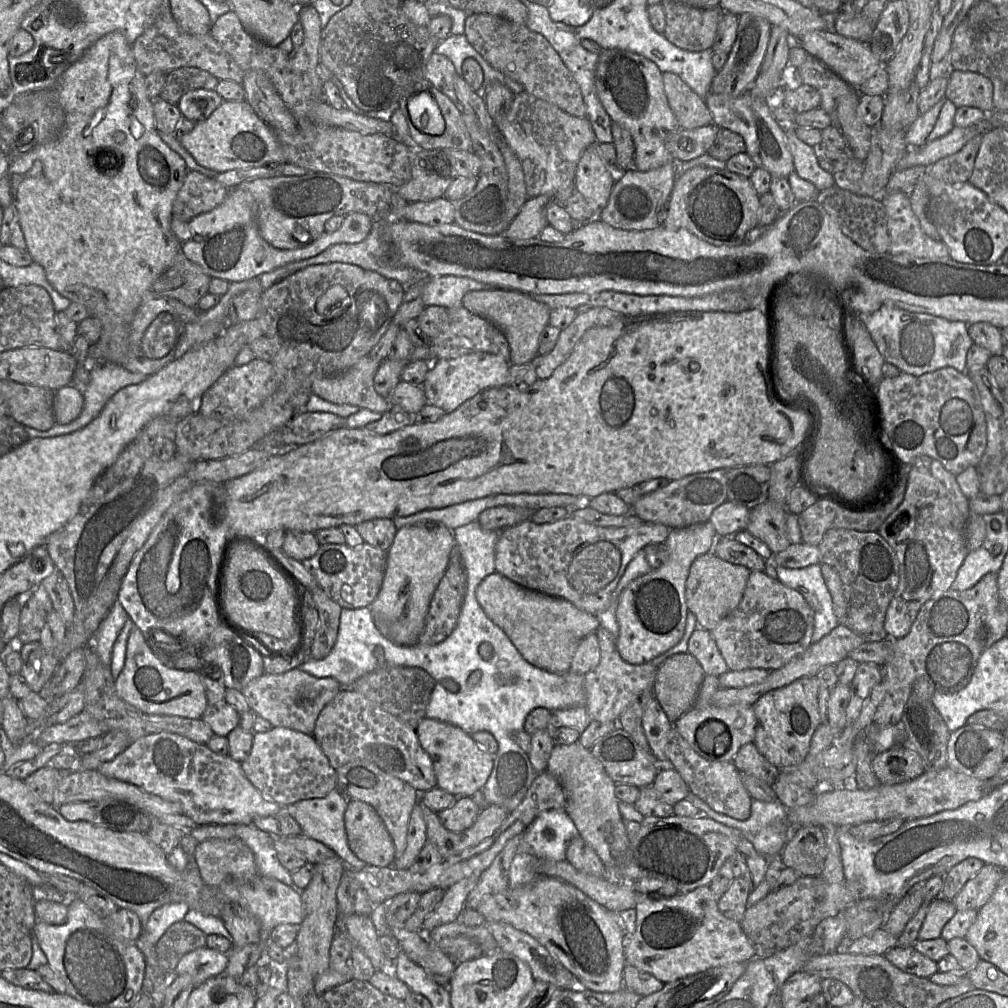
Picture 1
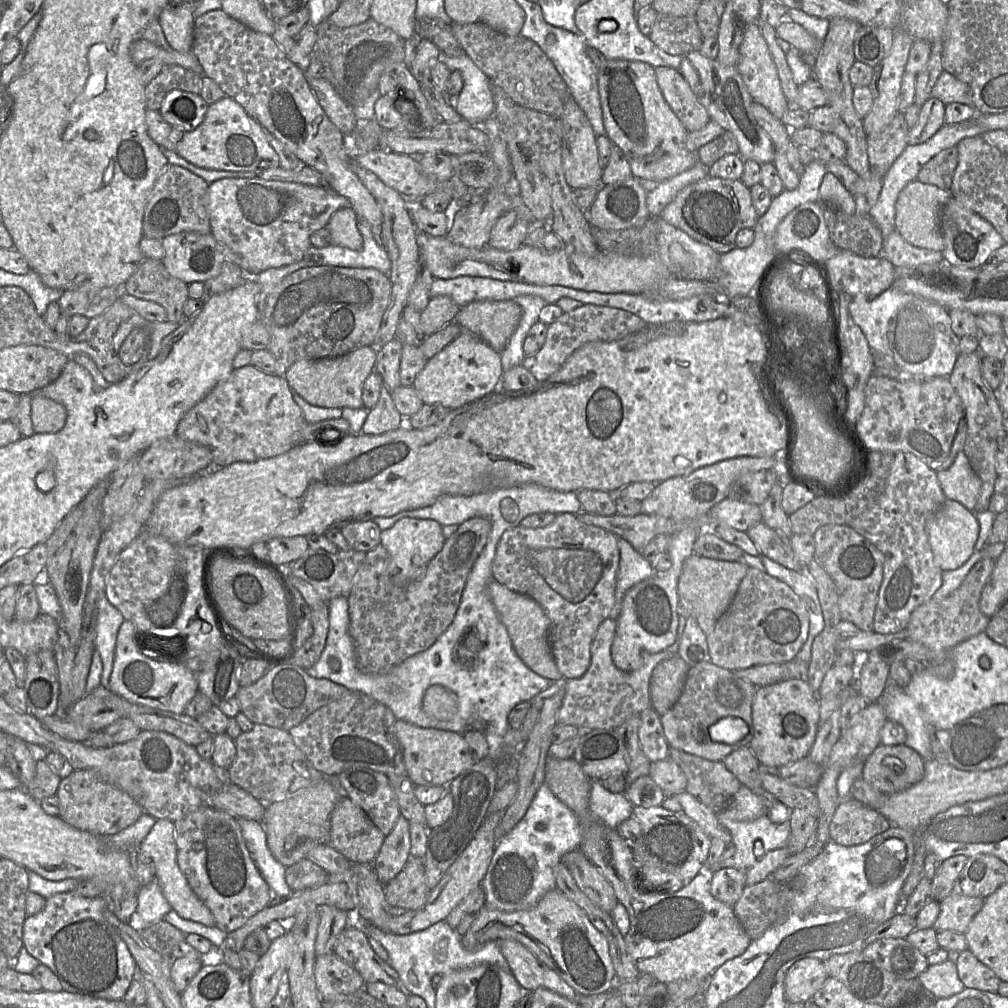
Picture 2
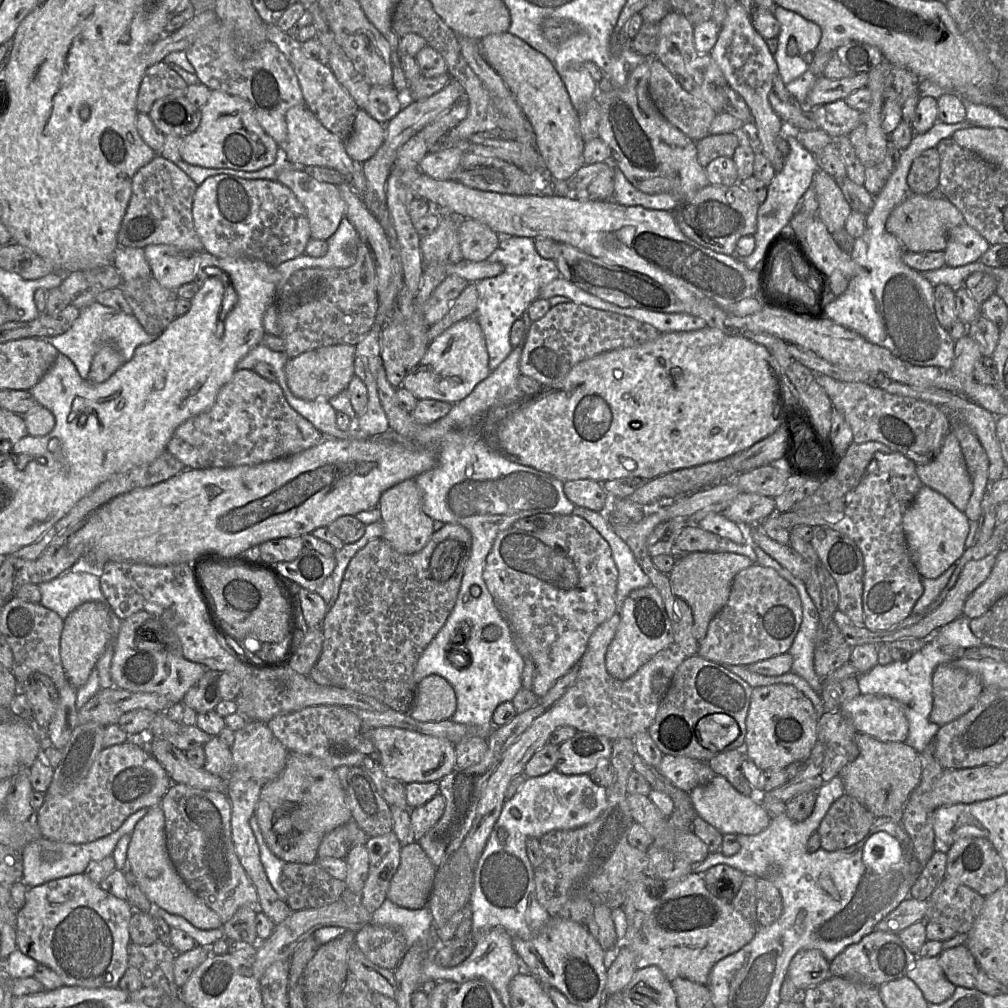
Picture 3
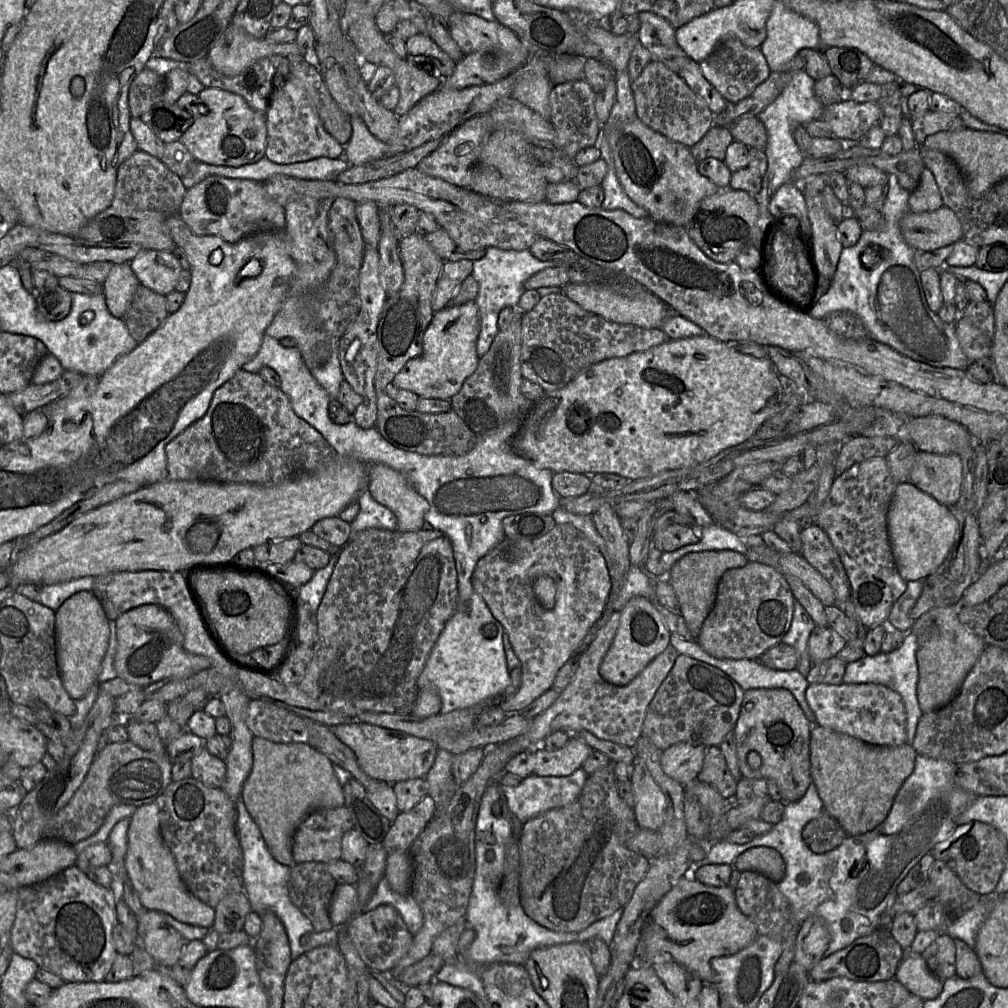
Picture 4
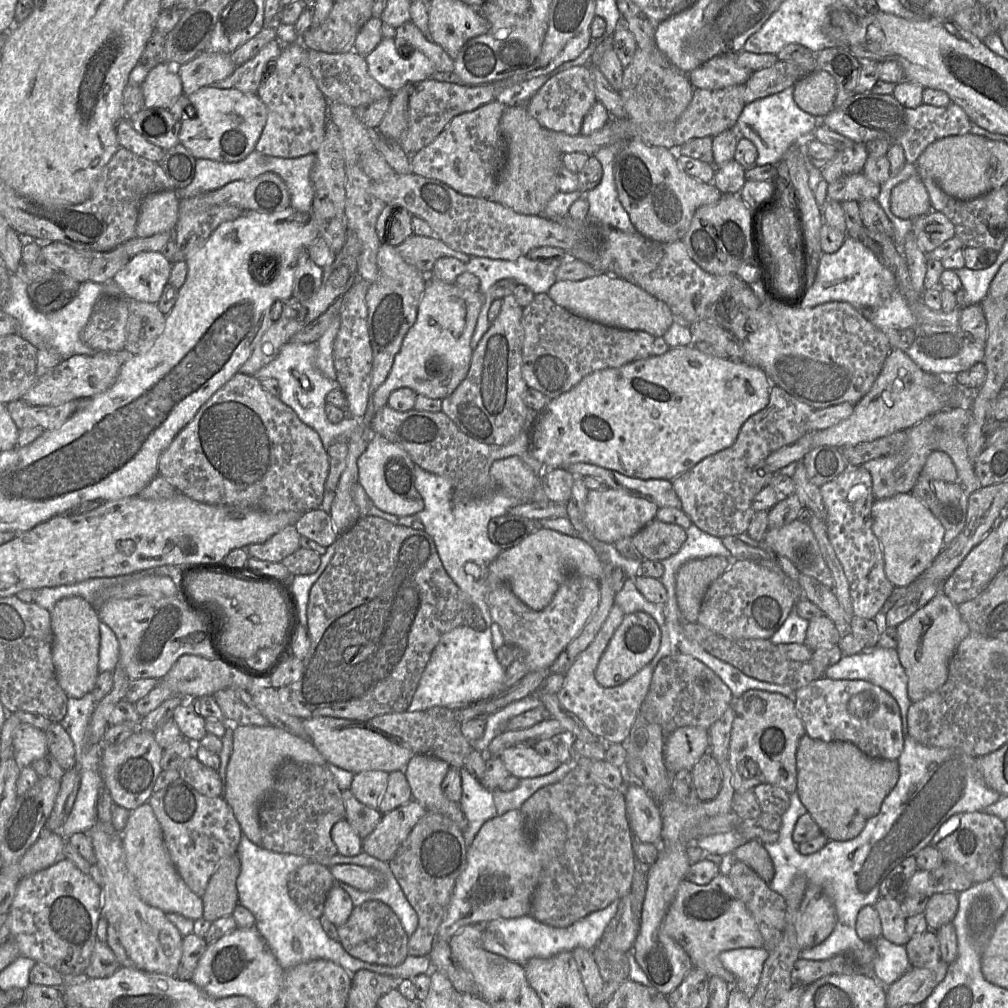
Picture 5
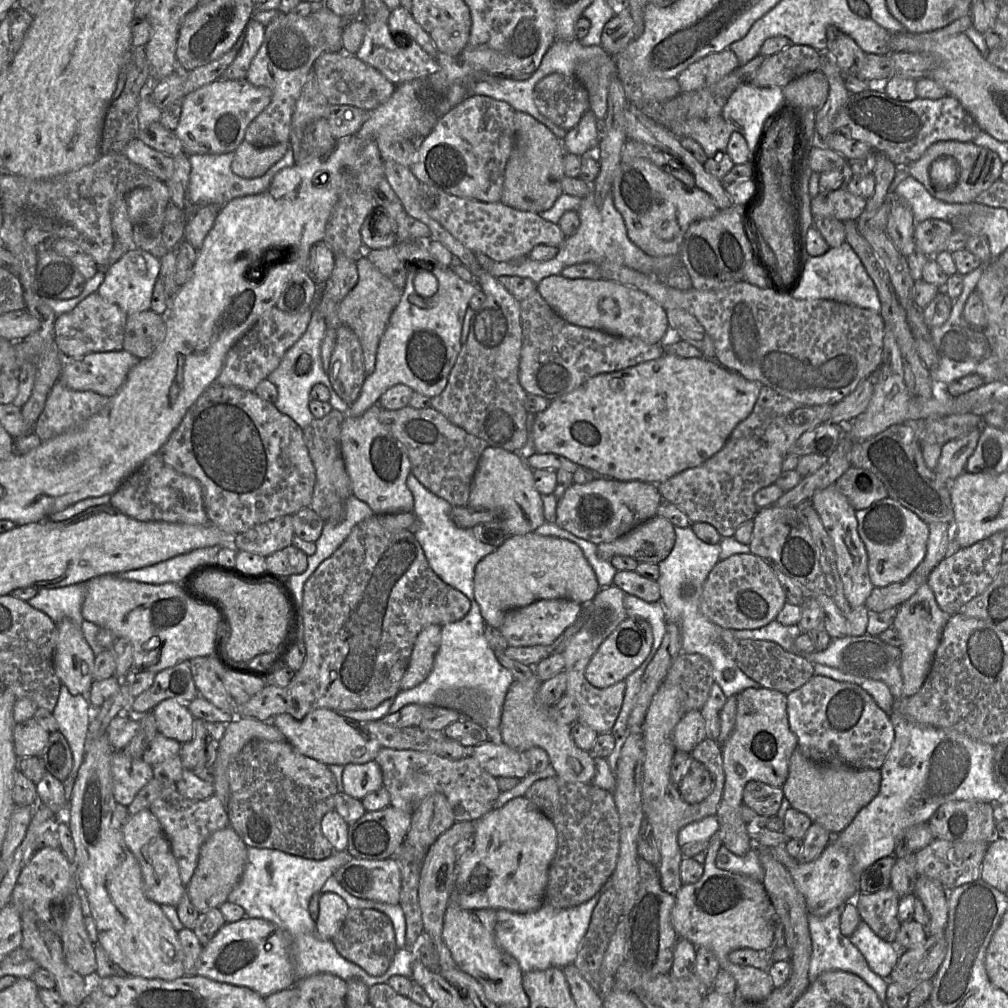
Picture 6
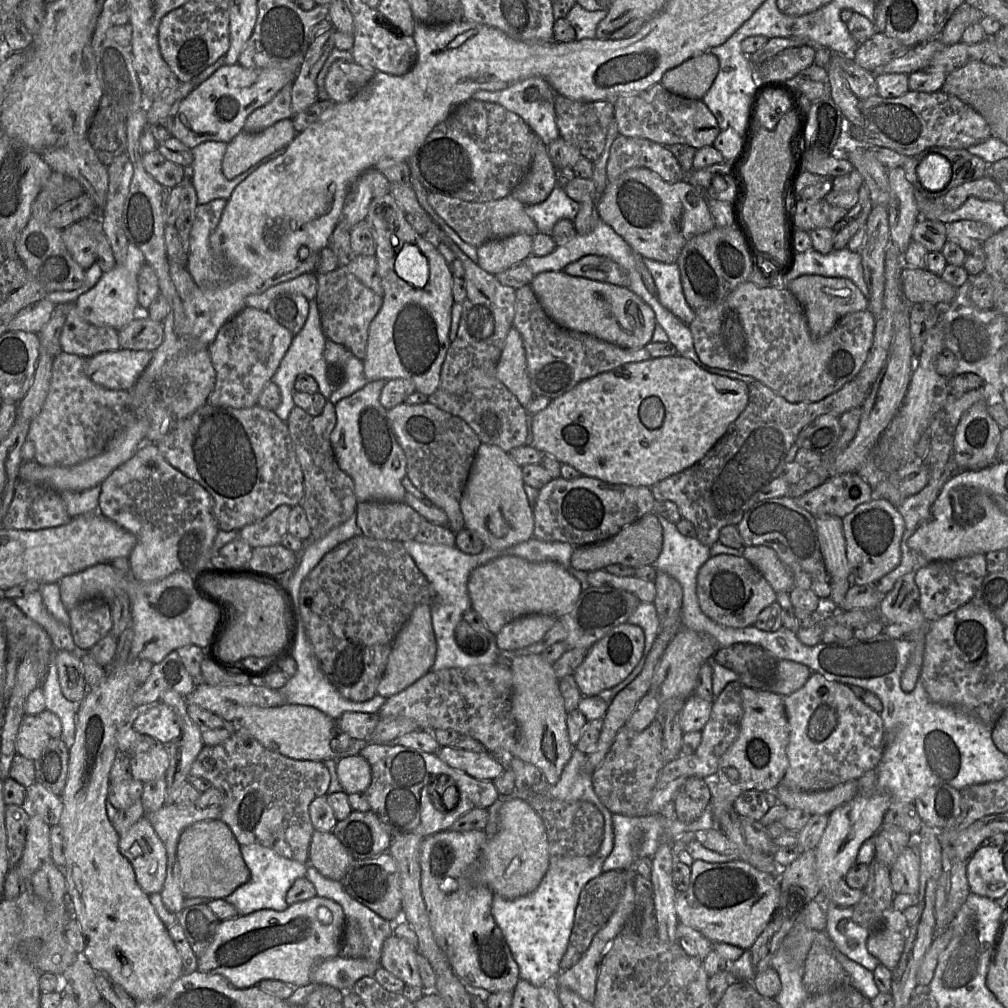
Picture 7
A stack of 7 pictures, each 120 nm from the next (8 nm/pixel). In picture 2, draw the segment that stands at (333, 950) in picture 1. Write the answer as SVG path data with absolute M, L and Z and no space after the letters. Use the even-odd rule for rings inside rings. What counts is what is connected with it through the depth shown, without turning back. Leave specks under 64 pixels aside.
M334 952L317 957L314 976L323 1002L355 993L366 985L361 974Z

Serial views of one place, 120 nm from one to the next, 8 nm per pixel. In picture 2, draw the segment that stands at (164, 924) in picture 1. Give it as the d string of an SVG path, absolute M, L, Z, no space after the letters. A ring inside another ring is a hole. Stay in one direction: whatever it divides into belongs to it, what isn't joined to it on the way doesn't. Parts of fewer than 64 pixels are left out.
M156 878L149 885L141 887L137 895L137 909L131 919L140 922L142 929L152 923L164 921L166 914L172 910Z

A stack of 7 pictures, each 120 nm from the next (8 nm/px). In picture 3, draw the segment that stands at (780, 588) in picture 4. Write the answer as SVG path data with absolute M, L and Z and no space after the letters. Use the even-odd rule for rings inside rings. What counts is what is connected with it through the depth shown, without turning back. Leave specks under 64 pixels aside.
M752 564L733 578L725 606L712 618L698 655L719 665L749 665L788 652L802 622L795 587L773 568Z

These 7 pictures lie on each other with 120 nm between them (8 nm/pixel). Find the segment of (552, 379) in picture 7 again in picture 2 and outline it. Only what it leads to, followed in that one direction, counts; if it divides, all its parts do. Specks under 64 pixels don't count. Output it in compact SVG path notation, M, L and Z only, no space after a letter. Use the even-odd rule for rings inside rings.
M584 304L563 314L547 327L545 343L537 354L525 356L520 364L538 381L547 380L556 373L567 358L578 348L588 342L615 341L623 339L647 327L647 323L637 315L618 308Z

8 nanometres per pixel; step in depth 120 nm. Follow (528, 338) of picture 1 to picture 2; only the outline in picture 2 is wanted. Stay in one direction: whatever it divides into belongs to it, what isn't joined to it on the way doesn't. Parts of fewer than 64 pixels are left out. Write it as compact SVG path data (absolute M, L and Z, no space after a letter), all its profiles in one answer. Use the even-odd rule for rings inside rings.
M513 300L473 301L458 310L456 321L499 354L517 329L521 307Z

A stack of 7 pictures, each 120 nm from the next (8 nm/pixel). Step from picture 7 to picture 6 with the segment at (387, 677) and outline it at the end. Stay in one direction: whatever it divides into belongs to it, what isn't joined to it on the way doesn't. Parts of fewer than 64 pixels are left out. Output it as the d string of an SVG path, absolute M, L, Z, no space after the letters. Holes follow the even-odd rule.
M428 625L418 634L407 669L401 679L401 690L415 687L429 676L440 647L441 627Z

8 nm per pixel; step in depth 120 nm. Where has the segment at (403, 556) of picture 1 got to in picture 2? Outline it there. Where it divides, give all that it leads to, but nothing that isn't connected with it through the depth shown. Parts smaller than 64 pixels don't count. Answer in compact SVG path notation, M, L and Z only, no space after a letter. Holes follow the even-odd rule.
M404 517L391 528L382 530L381 544L388 551L393 563L391 581L399 587L421 580L430 560L442 549L445 538L442 525L436 520Z

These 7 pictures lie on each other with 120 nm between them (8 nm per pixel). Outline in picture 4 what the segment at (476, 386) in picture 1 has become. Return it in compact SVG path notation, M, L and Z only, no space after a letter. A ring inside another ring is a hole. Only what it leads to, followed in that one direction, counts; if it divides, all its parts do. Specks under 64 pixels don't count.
M476 301L461 305L448 305L434 312L423 336L422 353L410 359L396 374L391 383L391 393L409 390L419 398L450 400L457 394L466 378L477 368L477 340L480 332L480 312Z

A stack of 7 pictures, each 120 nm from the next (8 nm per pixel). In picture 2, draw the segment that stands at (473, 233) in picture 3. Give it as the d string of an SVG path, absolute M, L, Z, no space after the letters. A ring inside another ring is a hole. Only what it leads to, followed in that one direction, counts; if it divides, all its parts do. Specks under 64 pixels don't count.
M509 211L497 220L487 245L501 251L515 250L524 244L531 227L516 212Z

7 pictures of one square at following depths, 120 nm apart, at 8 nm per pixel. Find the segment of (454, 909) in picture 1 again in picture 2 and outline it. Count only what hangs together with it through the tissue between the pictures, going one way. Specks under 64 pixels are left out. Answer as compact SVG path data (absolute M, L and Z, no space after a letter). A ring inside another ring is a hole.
M502 812L489 813L461 855L450 865L438 884L430 891L425 904L404 915L390 916L384 931L409 934L424 930L439 921L445 921L451 911L471 891L481 885L495 850L495 830L502 819L502 814Z

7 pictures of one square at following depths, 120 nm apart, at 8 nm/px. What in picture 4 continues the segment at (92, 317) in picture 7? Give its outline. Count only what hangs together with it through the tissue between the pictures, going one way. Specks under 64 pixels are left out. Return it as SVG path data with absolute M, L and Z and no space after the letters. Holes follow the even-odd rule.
M156 249L141 251L129 265L141 285L164 296L175 290L183 270L172 252Z

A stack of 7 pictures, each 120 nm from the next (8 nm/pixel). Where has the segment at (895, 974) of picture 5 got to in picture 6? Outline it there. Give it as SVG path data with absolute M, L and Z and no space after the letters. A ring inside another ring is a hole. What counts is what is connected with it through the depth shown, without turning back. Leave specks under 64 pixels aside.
M862 920L848 938L862 953L872 971L889 980L899 960L900 952L892 944L878 937Z

